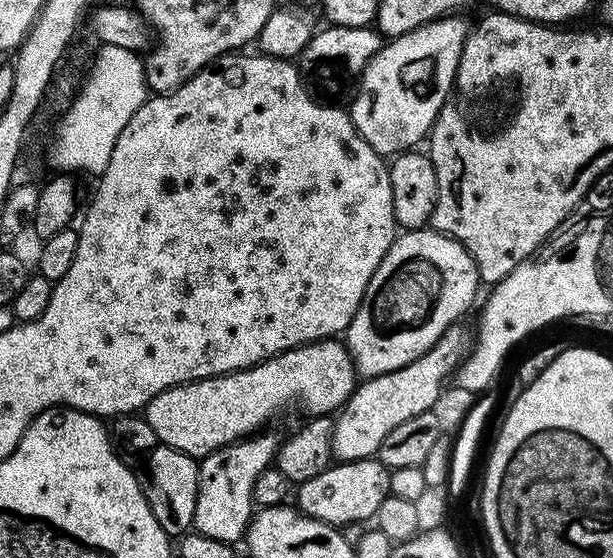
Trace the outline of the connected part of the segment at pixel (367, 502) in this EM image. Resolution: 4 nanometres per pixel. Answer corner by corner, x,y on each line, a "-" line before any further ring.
375,456
339,462
328,466
325,472
313,476
313,480
298,483
297,490
297,506
302,513
309,518
342,528
350,522
366,523
374,519
377,508
381,508
381,500
385,500
391,493
391,471

